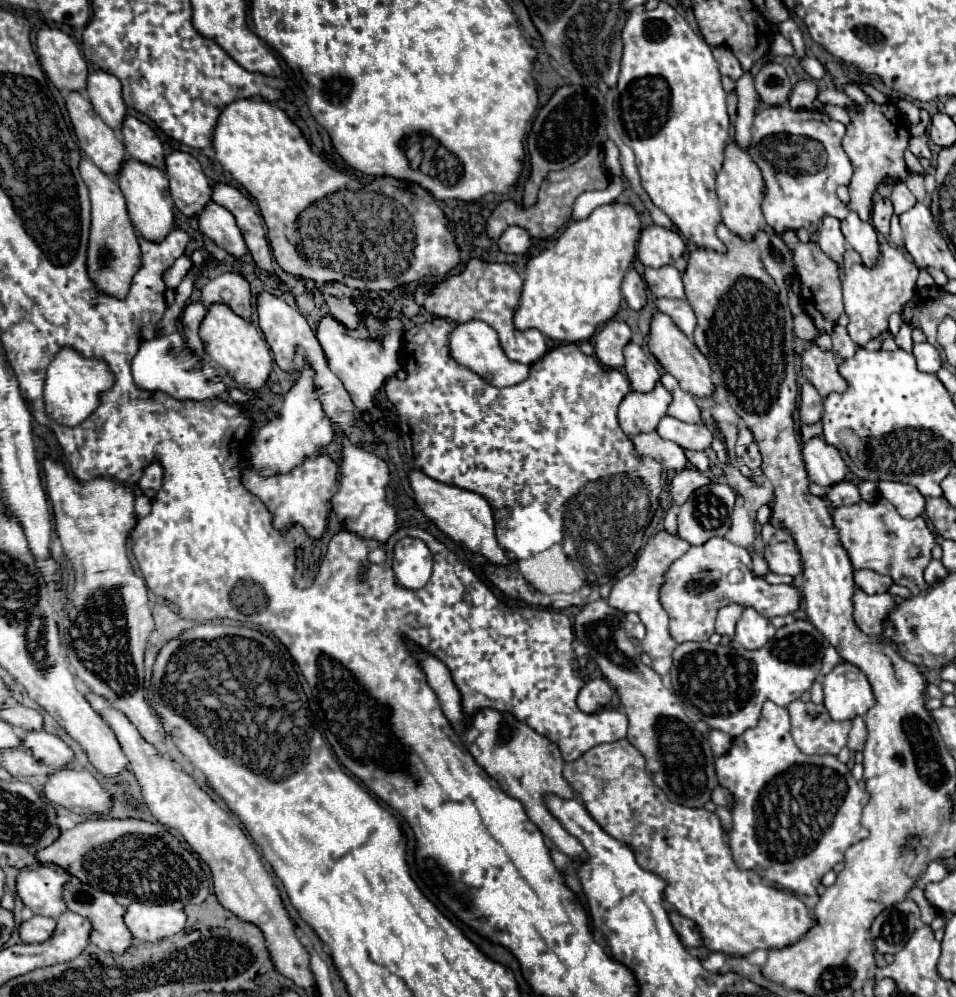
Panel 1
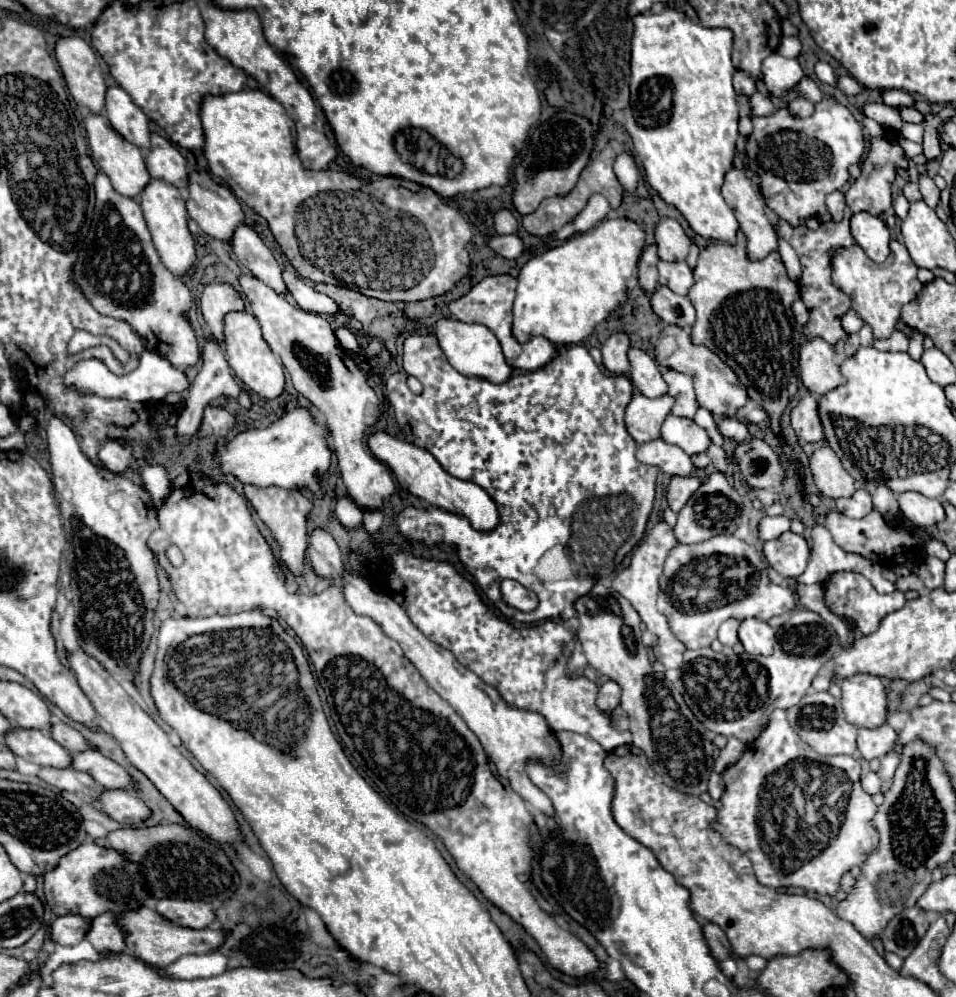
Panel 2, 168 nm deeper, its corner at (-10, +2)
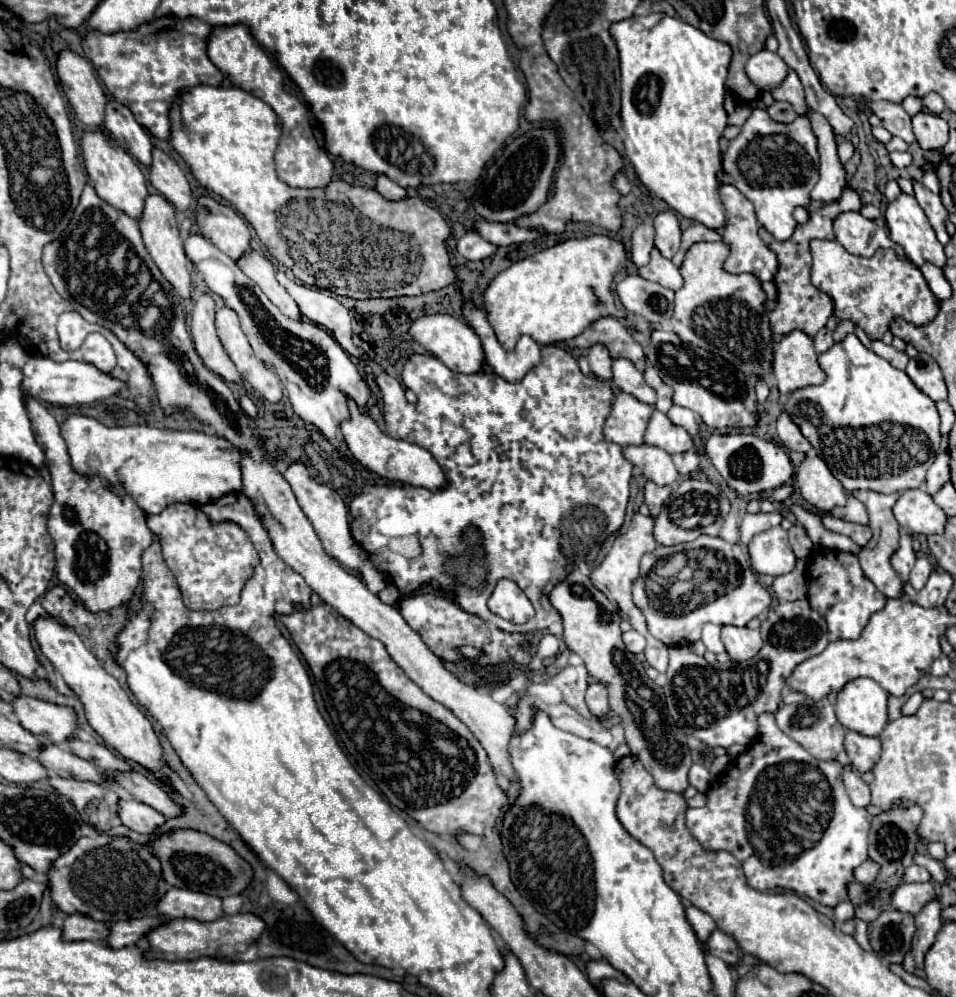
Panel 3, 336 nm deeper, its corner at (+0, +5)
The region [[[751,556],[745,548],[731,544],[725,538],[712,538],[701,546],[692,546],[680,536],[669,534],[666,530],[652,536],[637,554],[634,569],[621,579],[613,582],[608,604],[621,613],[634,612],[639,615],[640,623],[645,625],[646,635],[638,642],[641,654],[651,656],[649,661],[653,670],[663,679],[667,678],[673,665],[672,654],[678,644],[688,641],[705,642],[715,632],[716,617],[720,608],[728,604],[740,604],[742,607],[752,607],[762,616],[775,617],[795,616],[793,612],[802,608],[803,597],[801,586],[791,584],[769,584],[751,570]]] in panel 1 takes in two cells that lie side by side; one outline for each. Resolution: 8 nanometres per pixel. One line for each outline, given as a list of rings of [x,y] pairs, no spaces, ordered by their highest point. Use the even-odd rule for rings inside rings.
[[[664,529],[656,533],[638,552],[632,572],[613,582],[614,585],[608,597],[608,604],[613,609],[621,613],[634,612],[639,615],[640,623],[645,625],[646,635],[642,641],[638,642],[638,646],[641,654],[645,655],[647,652],[651,656],[653,662],[649,662],[653,670],[663,679],[669,676],[671,665],[673,665],[672,654],[678,643],[669,633],[670,618],[660,602],[661,585],[665,583],[666,569],[669,569],[671,564],[674,564],[691,548],[692,544],[682,540],[680,536],[669,534]]]
[[[712,538],[701,546],[692,546],[689,552],[666,569],[665,583],[661,585],[660,602],[670,618],[669,633],[678,644],[688,641],[705,642],[715,632],[716,617],[720,608],[728,604],[740,604],[742,607],[752,607],[762,616],[775,617],[795,616],[793,612],[802,608],[803,597],[801,586],[791,584],[769,584],[751,570],[751,556],[745,548],[731,544],[725,538]]]

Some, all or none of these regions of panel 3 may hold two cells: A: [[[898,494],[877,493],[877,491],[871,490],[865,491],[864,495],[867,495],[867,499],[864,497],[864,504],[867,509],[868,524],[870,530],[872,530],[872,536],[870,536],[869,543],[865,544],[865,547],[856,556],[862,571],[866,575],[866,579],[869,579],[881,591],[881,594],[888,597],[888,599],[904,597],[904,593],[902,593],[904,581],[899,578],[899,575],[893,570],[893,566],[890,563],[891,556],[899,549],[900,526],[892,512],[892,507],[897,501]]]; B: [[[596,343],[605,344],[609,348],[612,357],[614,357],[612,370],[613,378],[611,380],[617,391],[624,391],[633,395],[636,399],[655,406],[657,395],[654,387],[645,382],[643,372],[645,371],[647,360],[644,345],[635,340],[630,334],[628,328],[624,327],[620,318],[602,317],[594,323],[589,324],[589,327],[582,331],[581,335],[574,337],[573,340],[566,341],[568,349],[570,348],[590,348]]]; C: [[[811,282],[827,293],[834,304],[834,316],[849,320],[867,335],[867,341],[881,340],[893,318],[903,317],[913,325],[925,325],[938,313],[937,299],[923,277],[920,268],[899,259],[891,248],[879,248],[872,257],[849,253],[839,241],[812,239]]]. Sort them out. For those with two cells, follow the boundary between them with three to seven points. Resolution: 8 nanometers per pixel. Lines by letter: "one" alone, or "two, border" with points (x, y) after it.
A: one
B: two, border (614, 359), (618, 356), (630, 358), (636, 368), (642, 372)
C: one

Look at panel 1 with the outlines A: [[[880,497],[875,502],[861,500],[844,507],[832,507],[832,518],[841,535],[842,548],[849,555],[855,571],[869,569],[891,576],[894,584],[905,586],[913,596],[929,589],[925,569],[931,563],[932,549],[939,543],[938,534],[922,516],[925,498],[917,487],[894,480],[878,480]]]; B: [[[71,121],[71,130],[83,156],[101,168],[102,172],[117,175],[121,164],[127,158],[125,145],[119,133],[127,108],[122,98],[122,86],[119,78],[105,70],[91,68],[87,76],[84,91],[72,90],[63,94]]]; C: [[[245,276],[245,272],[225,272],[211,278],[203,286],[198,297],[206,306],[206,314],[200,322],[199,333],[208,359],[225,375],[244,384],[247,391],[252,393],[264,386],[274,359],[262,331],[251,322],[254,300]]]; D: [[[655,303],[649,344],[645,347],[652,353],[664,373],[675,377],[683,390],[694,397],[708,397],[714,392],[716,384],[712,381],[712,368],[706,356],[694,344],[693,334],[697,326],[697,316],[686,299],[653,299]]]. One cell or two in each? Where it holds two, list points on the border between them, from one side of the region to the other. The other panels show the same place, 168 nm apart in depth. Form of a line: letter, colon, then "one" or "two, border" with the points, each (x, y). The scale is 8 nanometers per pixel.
A: two, border (880, 497), (884, 497), (906, 518), (921, 515)
B: two, border (83, 91), (94, 111), (110, 127), (118, 131)
C: two, border (206, 307), (210, 303), (226, 303), (236, 313), (250, 321)
D: two, border (654, 310), (662, 311), (692, 339)

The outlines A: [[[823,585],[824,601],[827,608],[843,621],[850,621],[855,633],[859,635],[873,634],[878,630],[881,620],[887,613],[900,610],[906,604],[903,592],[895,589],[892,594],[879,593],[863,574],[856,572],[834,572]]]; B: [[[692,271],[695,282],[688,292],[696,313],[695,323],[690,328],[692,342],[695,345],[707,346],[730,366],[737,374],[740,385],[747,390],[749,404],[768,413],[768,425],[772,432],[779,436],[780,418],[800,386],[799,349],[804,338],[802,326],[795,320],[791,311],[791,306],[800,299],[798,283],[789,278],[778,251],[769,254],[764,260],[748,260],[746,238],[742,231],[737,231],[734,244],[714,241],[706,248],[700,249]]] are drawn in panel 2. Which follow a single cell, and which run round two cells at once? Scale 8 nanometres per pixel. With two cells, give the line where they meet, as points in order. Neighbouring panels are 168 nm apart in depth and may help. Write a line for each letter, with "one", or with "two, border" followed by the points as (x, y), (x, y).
A: one
B: one

